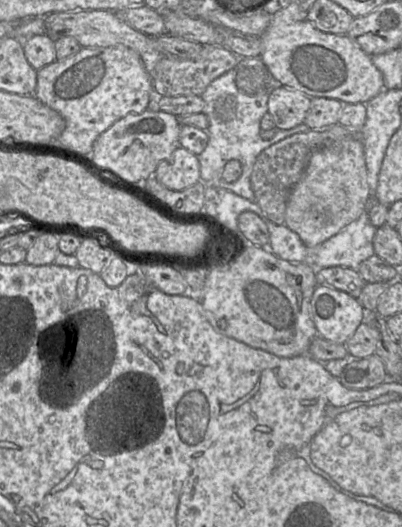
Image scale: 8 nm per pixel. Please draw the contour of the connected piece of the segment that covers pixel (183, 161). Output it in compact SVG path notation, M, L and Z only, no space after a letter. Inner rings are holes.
M179 146L168 158L159 162L154 177L168 189L186 189L200 180L198 157Z

